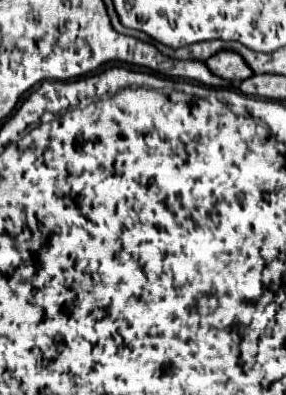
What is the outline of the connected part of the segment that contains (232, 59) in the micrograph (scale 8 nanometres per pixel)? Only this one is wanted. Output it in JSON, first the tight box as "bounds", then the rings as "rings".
{"bounds":[205,50,253,82],"rings":[[[221,50],[213,54],[205,64],[209,64],[209,70],[213,70],[217,76],[231,82],[241,82],[253,76],[253,70],[245,64],[245,60],[241,60],[241,56],[231,50]]]}

